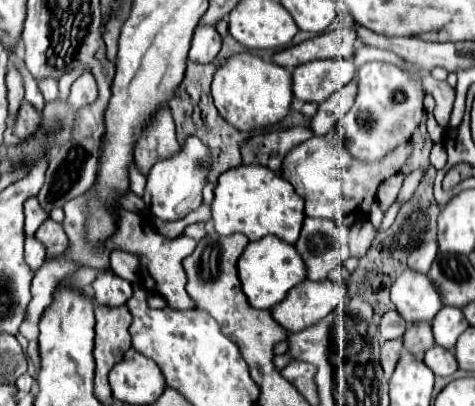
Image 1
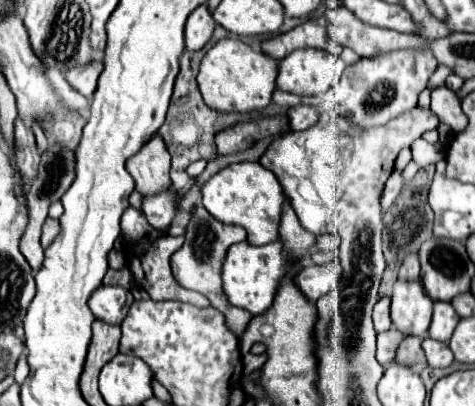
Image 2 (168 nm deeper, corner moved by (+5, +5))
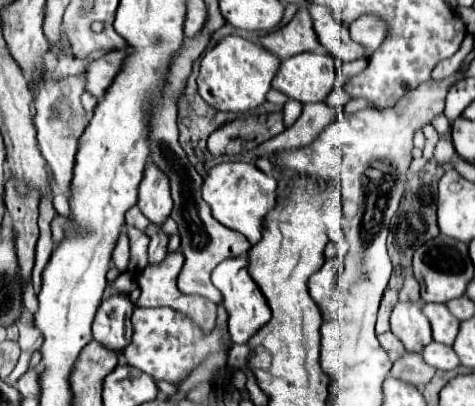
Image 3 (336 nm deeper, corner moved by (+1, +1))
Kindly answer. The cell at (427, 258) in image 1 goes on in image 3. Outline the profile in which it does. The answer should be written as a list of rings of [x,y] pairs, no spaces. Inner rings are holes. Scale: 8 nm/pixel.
[[[412,274],[404,278],[404,286],[400,290],[400,300],[420,300],[420,284]]]

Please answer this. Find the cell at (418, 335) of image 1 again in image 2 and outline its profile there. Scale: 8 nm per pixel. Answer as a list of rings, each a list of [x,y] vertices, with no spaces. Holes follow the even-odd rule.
[[[406,336],[402,340],[402,344],[398,346],[398,352],[396,352],[396,362],[398,364],[404,364],[404,366],[416,366],[416,364],[424,364],[426,362],[426,356],[422,352],[422,338],[418,336]]]

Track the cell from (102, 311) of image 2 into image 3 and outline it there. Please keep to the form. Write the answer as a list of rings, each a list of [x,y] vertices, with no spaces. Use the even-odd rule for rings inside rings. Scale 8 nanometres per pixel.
[[[118,294],[102,300],[92,324],[94,340],[106,344],[106,348],[110,350],[122,350],[124,346],[128,346],[130,342],[126,334],[128,310],[134,310],[134,304],[128,300],[128,296]]]

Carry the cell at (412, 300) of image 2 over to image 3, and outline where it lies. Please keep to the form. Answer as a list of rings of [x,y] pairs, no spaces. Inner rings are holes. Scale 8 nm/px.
[[[398,302],[392,310],[392,332],[408,352],[422,352],[432,342],[430,320],[422,314],[422,302]]]

